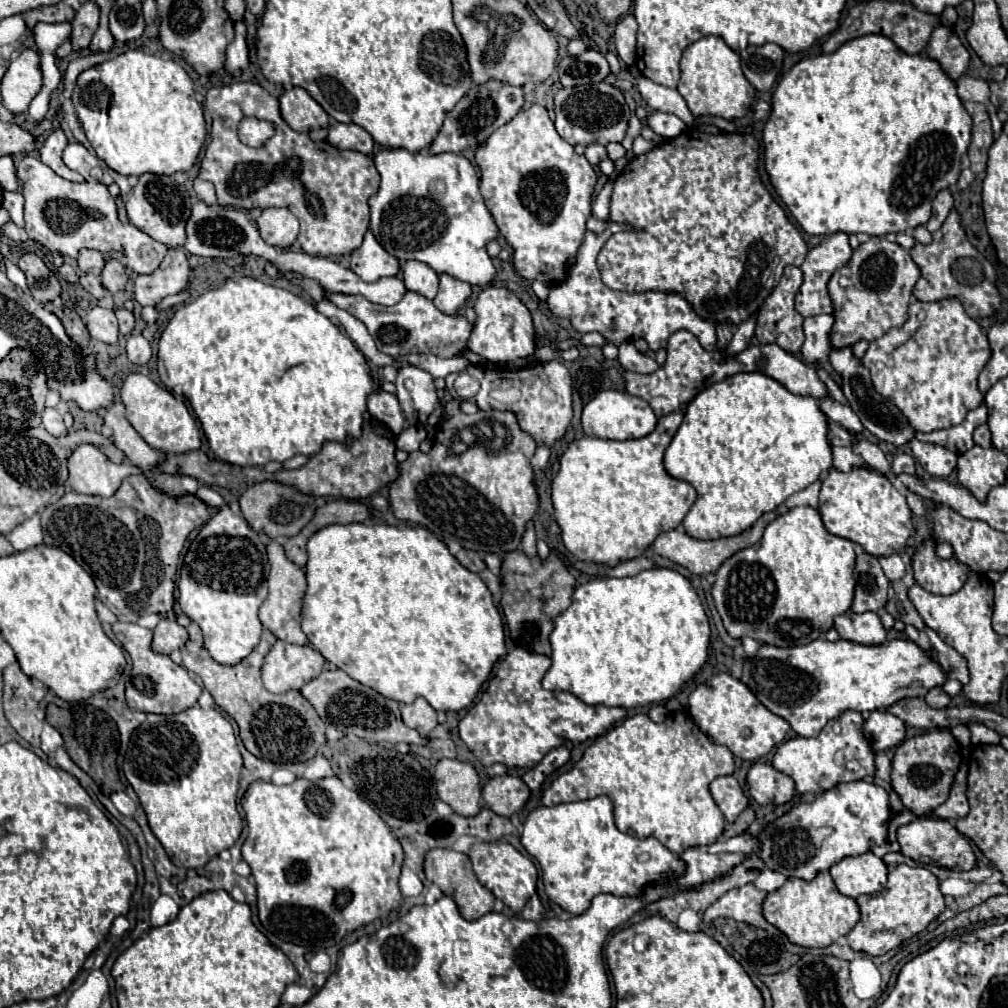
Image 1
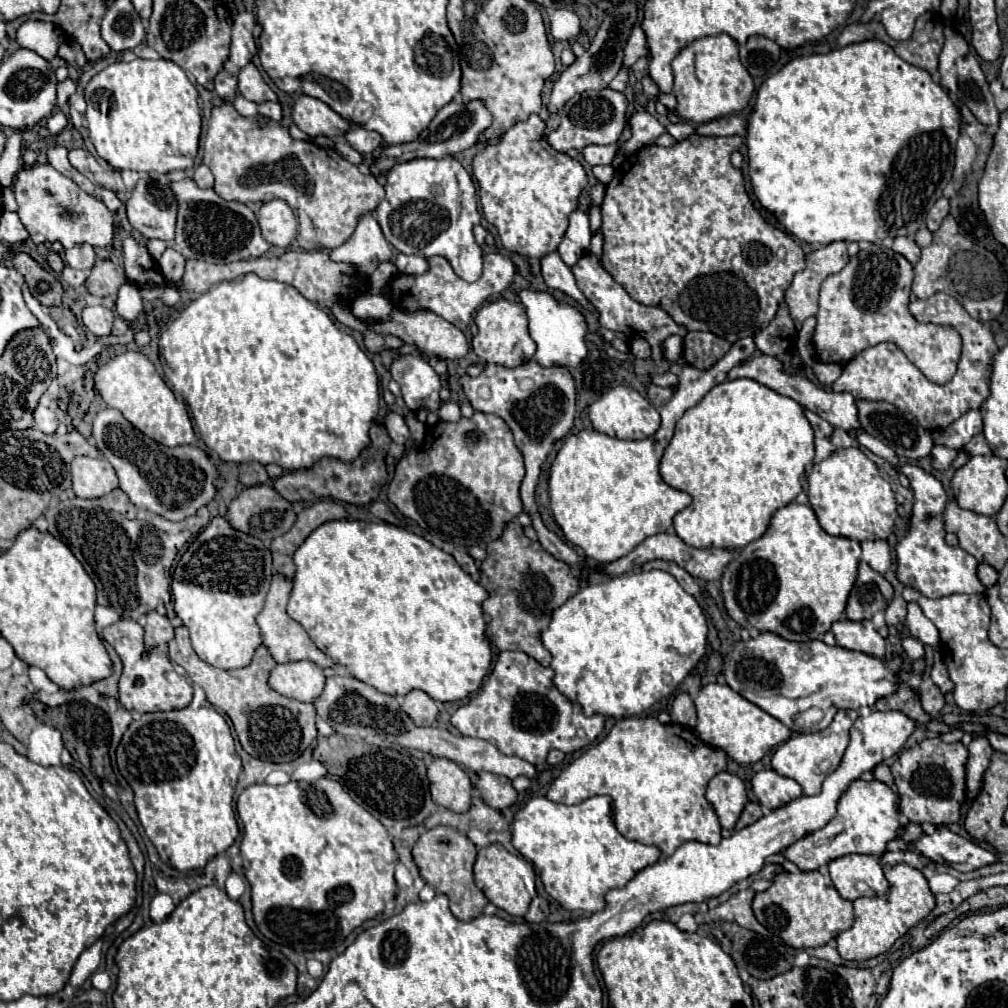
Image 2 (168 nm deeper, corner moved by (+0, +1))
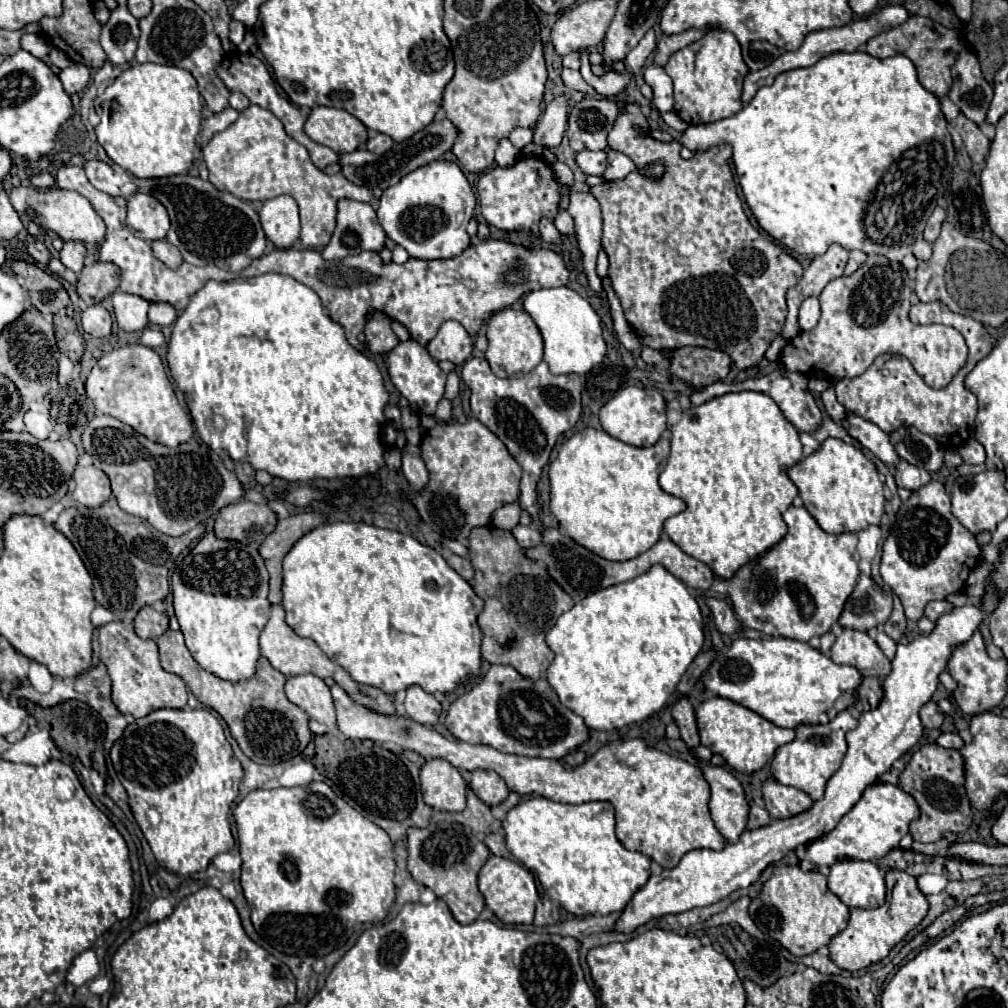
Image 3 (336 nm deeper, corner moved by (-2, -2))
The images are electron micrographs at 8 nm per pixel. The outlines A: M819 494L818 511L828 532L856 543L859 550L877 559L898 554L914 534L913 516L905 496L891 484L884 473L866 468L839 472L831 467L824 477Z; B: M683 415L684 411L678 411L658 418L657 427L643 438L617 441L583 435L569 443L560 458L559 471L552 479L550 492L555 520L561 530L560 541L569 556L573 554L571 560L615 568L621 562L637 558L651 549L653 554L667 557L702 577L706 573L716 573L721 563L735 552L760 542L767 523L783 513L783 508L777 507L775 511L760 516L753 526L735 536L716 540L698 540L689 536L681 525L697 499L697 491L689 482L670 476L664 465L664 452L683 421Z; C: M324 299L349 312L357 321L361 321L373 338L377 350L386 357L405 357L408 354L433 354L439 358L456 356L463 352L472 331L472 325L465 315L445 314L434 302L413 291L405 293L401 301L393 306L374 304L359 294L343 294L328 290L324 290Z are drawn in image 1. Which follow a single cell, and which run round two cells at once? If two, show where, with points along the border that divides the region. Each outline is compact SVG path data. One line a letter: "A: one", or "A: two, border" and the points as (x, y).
A: one
B: two, border (680, 526), (663, 531), (652, 542), (651, 548)
C: one

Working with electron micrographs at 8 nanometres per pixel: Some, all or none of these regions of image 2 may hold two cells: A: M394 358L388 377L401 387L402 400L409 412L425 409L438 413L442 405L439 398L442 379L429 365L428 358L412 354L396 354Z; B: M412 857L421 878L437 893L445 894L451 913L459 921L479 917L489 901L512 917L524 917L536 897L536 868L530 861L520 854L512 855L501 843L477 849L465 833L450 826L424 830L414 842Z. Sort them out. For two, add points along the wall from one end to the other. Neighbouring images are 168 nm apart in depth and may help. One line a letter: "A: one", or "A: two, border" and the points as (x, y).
A: one
B: two, border (478, 849), (473, 864), (473, 880), (488, 901)

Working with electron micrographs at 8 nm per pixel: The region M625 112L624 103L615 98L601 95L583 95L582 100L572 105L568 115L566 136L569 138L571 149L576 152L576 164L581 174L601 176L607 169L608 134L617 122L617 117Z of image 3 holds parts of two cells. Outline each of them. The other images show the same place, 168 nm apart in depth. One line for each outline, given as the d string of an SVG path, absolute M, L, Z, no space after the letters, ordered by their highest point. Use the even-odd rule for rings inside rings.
M583 95L582 100L572 105L568 115L566 136L569 137L571 149L576 153L582 152L582 150L606 151L608 149L608 134L615 126L617 117L624 112L624 103L615 98Z
M582 150L582 152L576 153L575 161L583 176L601 176L607 169L608 164L607 153L604 150Z

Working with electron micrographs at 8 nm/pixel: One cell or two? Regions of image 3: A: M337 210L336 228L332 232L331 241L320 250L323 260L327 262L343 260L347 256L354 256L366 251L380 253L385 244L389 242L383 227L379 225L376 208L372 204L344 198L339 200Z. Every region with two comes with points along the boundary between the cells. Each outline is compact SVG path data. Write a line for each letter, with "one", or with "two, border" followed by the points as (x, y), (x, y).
A: one

